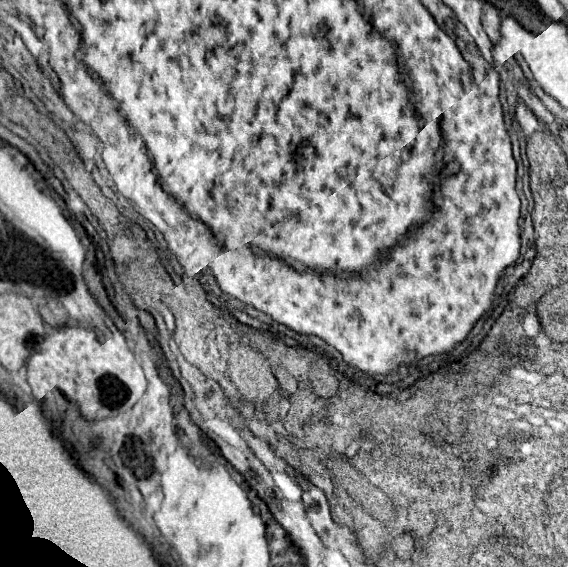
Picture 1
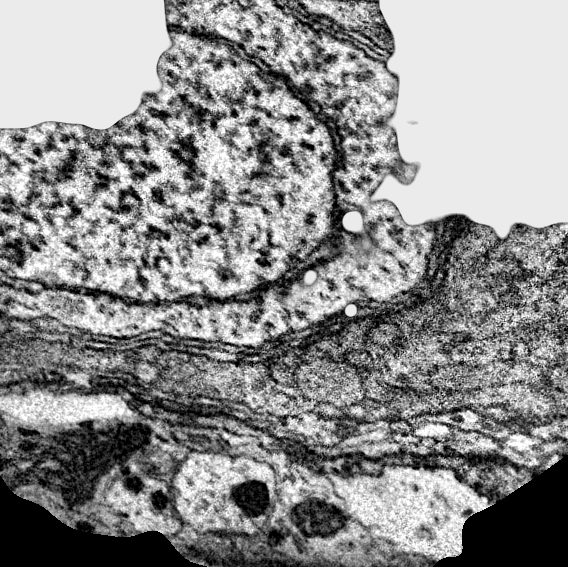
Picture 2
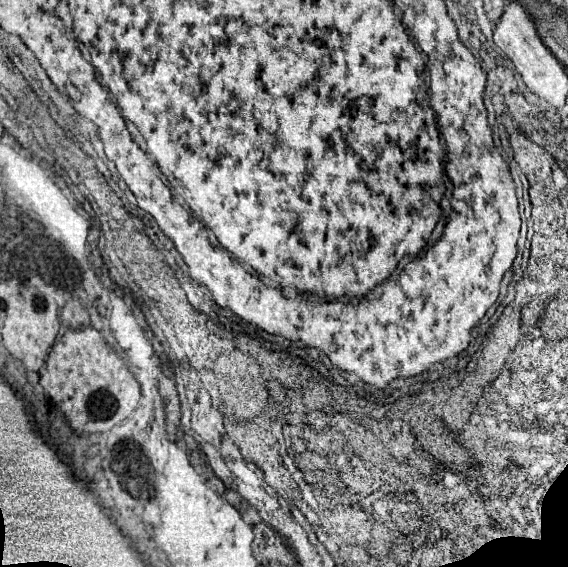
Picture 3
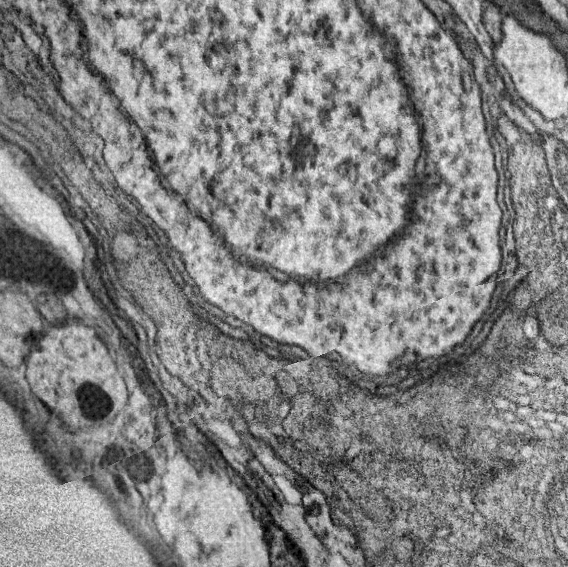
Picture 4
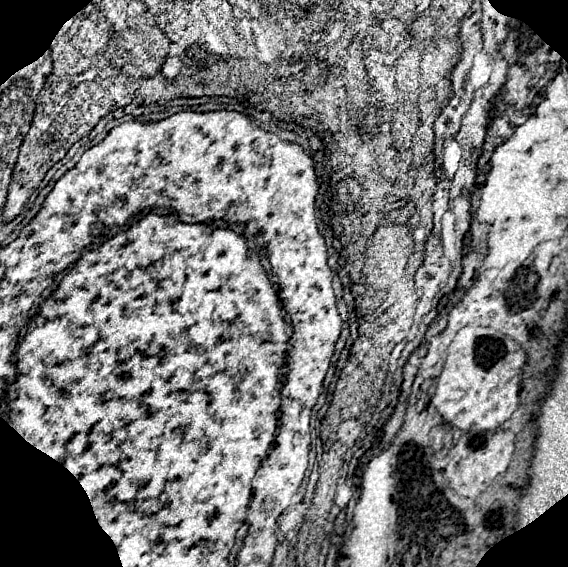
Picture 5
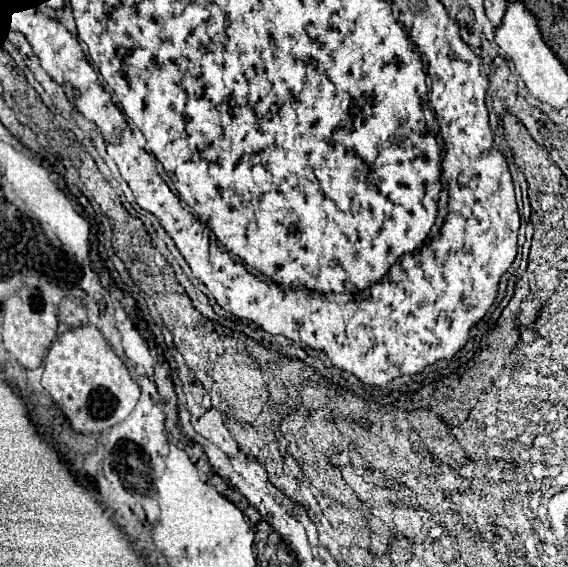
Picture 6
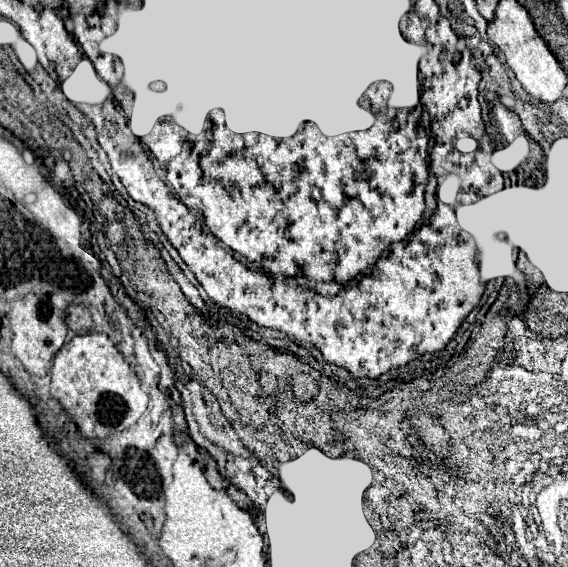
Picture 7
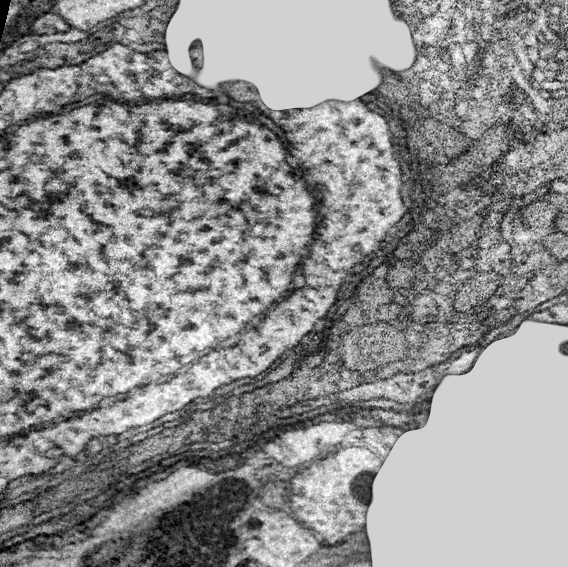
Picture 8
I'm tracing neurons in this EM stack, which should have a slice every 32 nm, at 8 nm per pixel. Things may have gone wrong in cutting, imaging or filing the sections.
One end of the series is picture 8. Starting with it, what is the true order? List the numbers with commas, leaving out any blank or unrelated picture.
8, 3, 6, 7, 2, 5, 1, 4

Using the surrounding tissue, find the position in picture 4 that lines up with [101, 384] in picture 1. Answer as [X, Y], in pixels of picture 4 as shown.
[83, 395]

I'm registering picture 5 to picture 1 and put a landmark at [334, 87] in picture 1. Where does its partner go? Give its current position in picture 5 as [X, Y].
[89, 366]

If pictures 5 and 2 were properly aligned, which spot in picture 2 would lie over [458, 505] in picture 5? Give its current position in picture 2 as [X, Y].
[94, 492]

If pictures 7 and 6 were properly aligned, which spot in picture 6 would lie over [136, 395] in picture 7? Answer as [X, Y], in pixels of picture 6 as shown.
[127, 388]

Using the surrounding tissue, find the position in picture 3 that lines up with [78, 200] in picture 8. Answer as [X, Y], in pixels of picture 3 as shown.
[324, 65]

